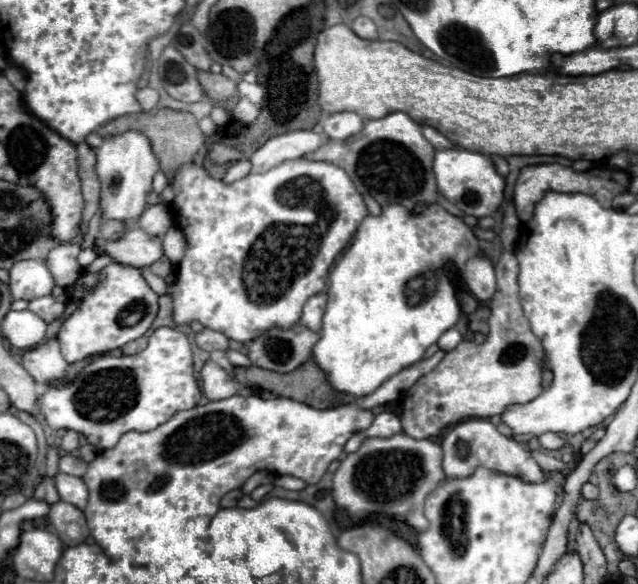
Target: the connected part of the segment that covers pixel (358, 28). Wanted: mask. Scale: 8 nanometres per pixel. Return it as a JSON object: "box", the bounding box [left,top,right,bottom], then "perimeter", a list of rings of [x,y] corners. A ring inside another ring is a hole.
{"box":[351,17,377,39],"perimeter":[[[357,17],[351,25],[351,29],[363,37],[363,39],[377,39],[377,27],[369,17]]]}

